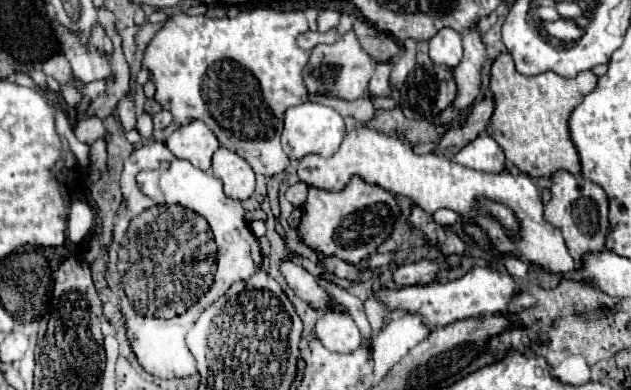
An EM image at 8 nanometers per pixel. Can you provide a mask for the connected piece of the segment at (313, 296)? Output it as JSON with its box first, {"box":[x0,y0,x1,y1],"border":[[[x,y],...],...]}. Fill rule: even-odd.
{"box":[282,262,332,308],"border":[[[284,262],[282,264],[282,274],[284,274],[286,282],[294,288],[294,292],[302,300],[310,302],[310,306],[314,306],[314,308],[330,308],[332,306],[326,292],[318,286],[316,278],[308,270],[304,270],[300,264]]]}

